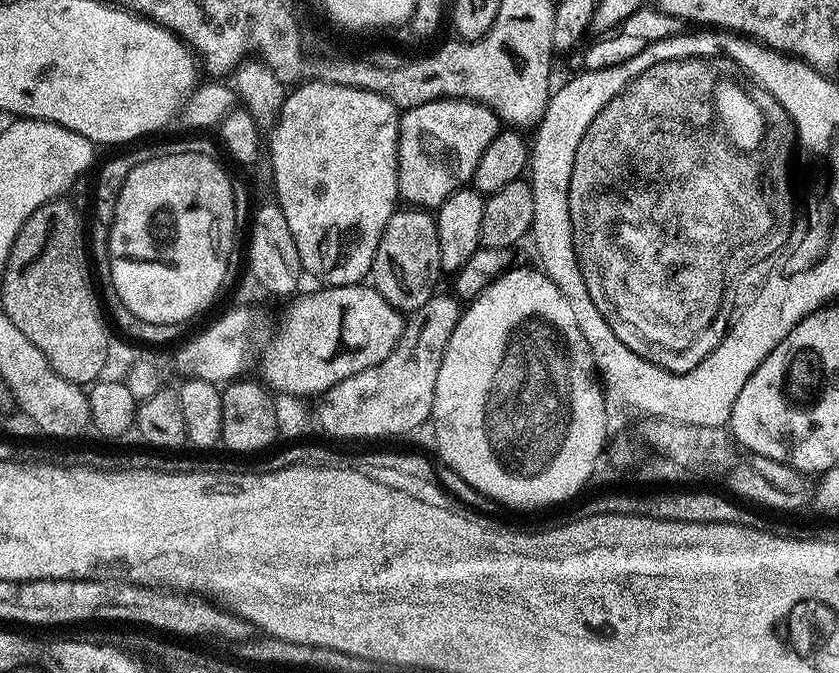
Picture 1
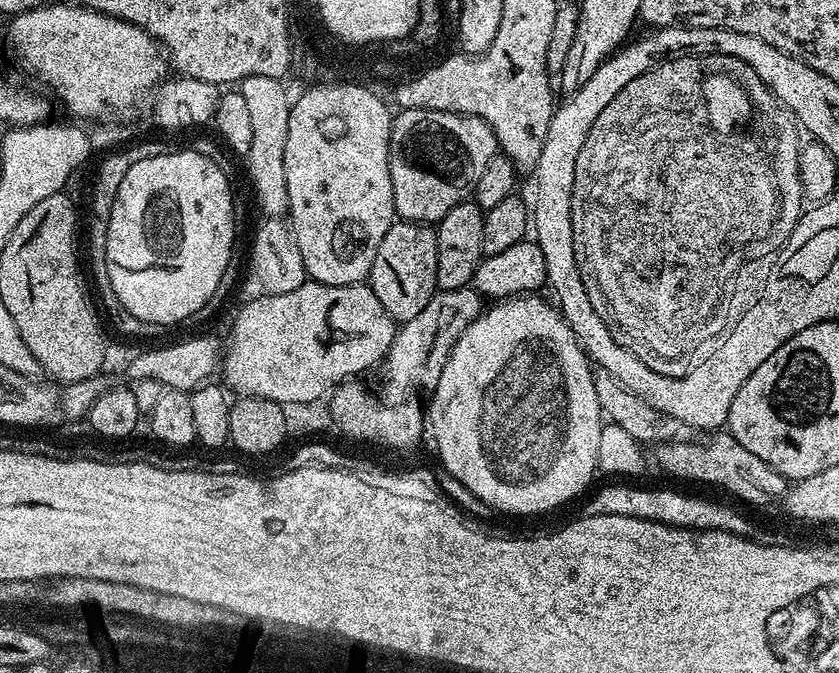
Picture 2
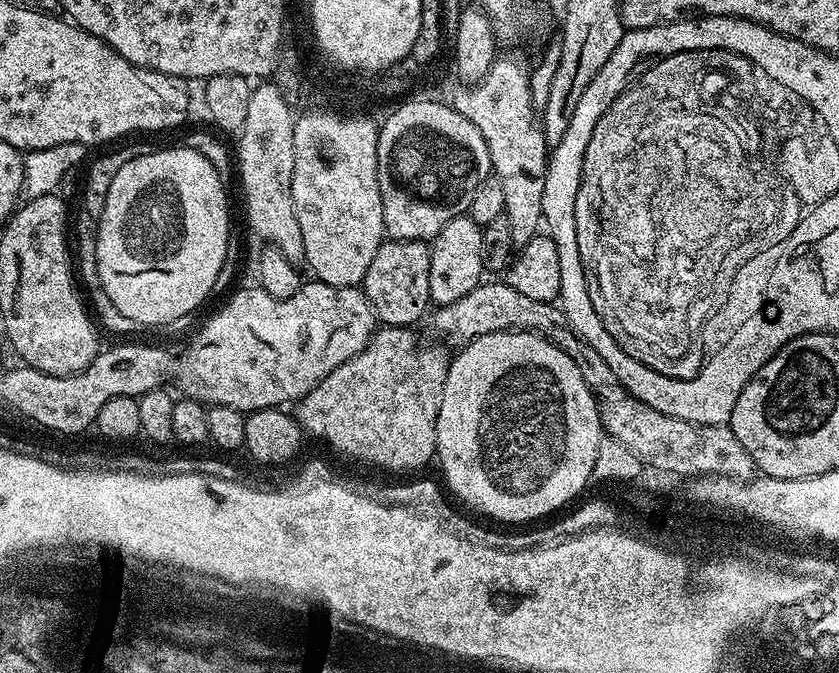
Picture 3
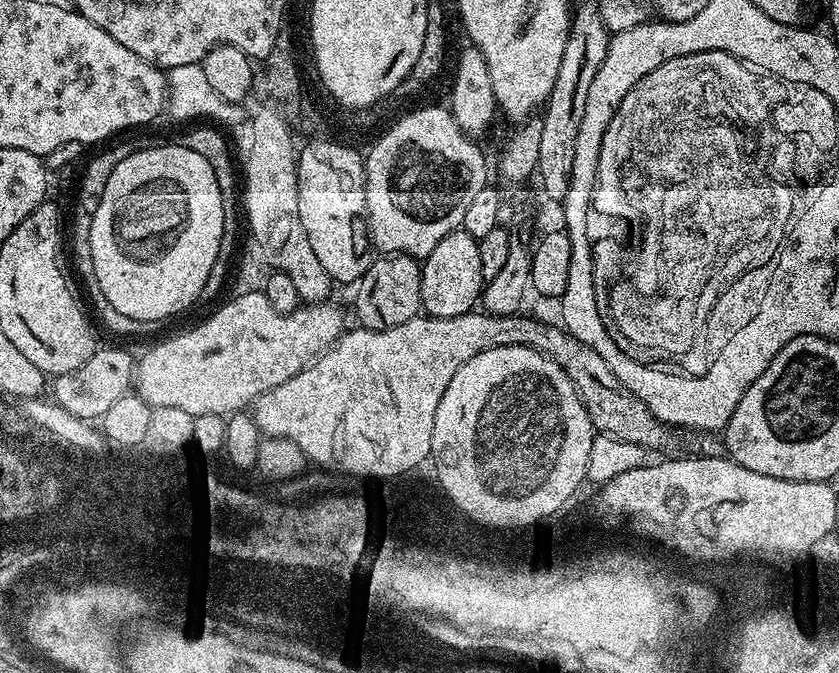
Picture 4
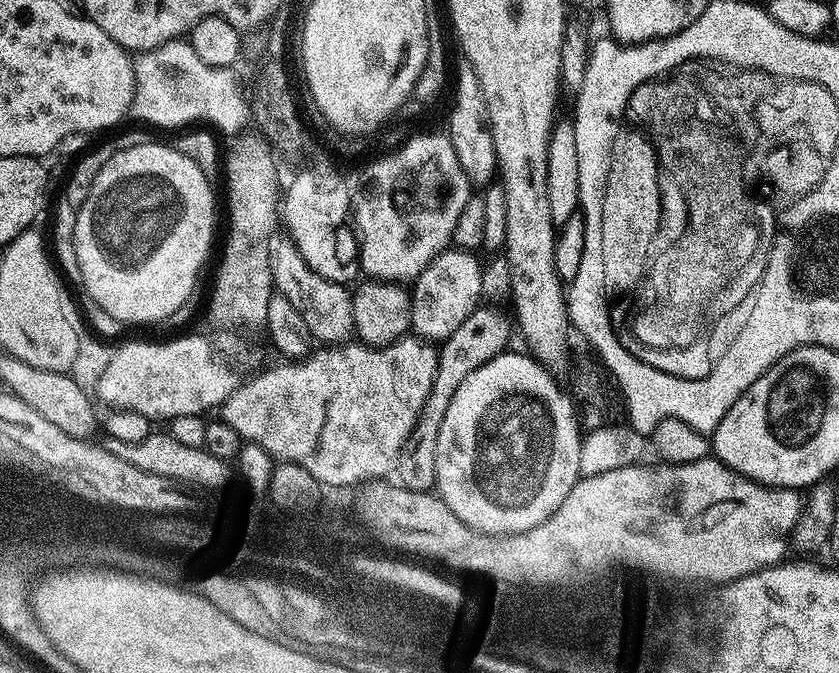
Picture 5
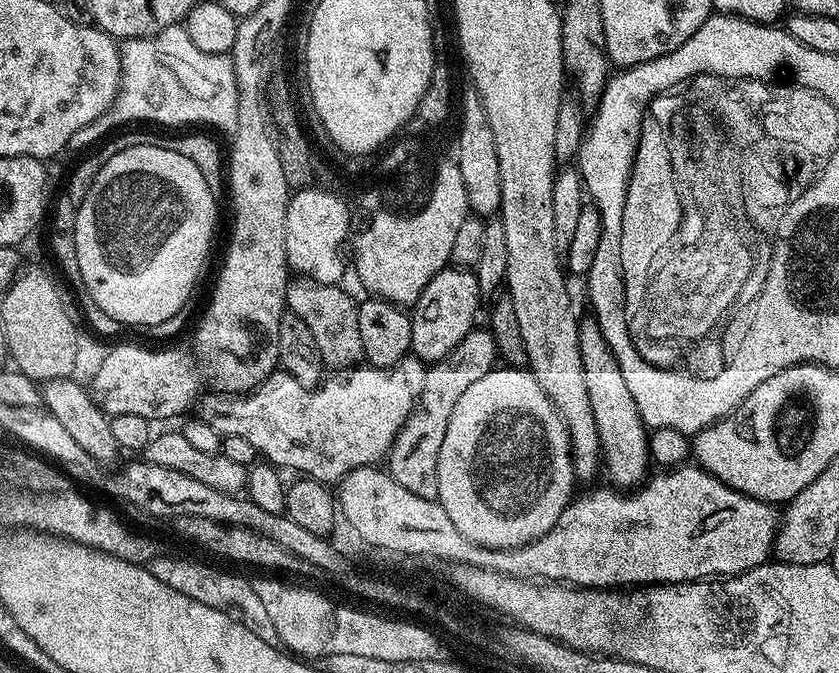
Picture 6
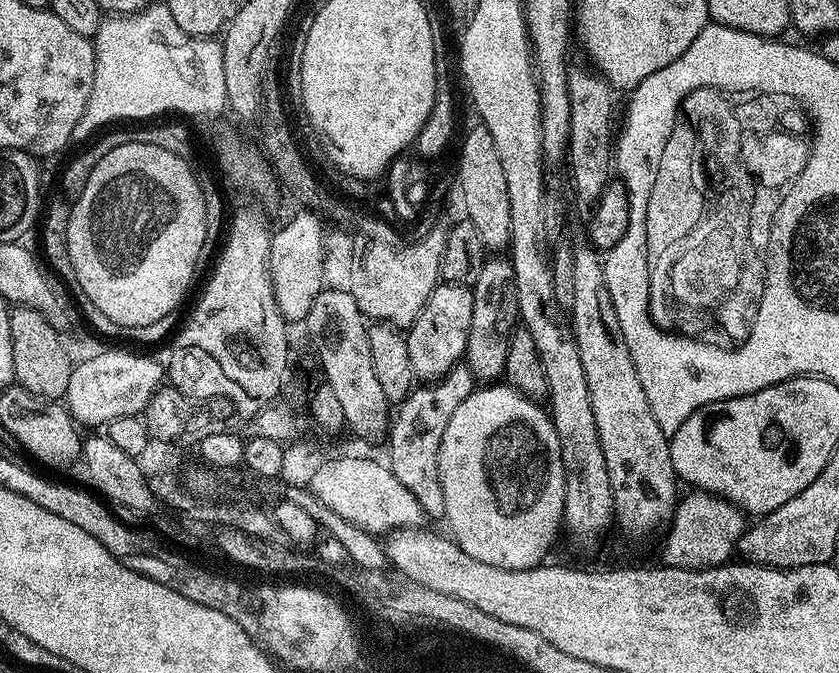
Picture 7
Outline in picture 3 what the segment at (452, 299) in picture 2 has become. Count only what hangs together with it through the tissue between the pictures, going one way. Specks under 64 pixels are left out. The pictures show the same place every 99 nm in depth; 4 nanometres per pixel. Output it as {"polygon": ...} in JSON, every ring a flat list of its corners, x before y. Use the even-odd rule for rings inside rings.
{"polygon":[[481,282,474,290,470,290,470,294,462,294,462,298,454,302,441,304,435,311,431,313,433,330,440,336,453,336,459,342,467,342,475,336,485,336,491,332,535,332,558,346,558,350,569,354,572,352,572,344,580,339,578,334,574,334,574,326,566,322,564,311,555,303,534,302,534,298,518,294,518,290,506,282]]}

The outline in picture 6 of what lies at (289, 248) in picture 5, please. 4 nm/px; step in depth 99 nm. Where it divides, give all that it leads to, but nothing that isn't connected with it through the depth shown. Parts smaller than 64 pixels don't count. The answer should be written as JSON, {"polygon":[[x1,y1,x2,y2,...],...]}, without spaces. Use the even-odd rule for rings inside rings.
{"polygon":[[292,278,288,282,288,294,286,297,286,308,287,311,292,312,298,318,302,318,302,322,306,322,306,326,310,326,310,334,314,334,314,342,318,342,318,350,320,351,320,357,324,360,325,365,332,370,347,370,353,366,359,365,361,363,364,351,362,350,362,338,358,334,358,304,354,299,351,300,346,293,343,292,343,287,337,286,335,284,319,284,313,280,306,280,303,278]]}

